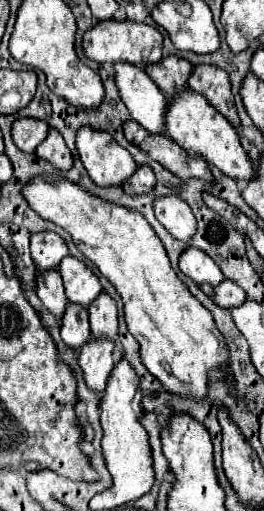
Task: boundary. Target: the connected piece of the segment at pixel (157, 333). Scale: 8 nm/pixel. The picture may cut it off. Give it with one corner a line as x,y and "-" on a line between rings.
44,175
32,179
24,187
24,197
30,203
30,207
44,219
52,221
54,225
60,225
64,231
70,233
74,245
84,253
86,259
90,259
100,273
116,287
118,295
124,301
124,317
128,323
130,333
140,343
140,359
146,365
146,369
164,385
164,389
176,397
190,397
190,399
206,399
208,385
212,381
212,373
220,371
226,375
226,385
232,397
236,397
234,379
228,373
228,347
222,337
222,333
216,329
214,319
206,307
198,303
198,299
188,291
188,287
178,279
174,269
170,267
170,259
156,237
154,229
146,223
146,219
132,209
112,205
108,201
102,201
82,187
58,177
58,175

